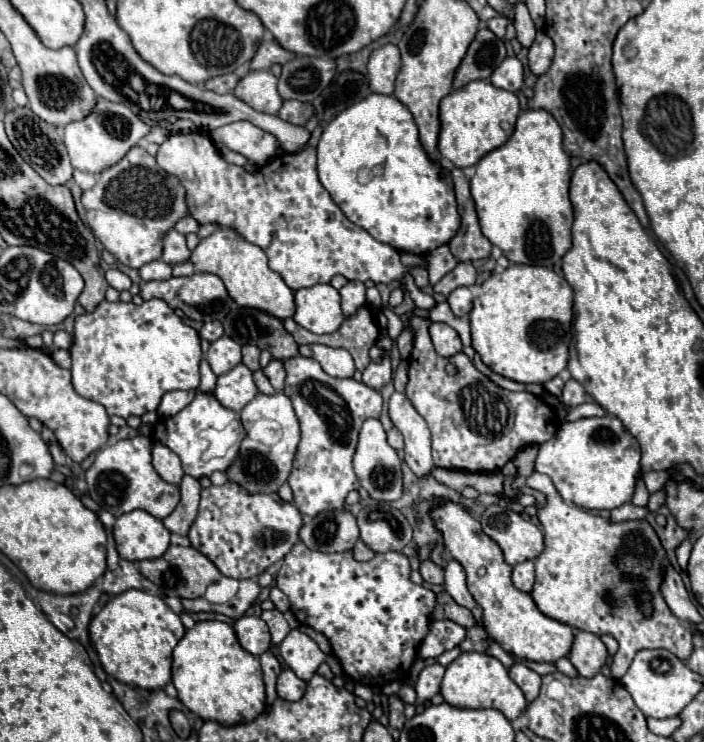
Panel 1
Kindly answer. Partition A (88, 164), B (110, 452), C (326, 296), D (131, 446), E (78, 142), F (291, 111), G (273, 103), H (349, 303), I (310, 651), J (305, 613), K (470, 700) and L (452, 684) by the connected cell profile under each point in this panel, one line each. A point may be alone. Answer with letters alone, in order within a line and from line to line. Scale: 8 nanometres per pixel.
A E
B D
C
F
G
H
I
J
K L

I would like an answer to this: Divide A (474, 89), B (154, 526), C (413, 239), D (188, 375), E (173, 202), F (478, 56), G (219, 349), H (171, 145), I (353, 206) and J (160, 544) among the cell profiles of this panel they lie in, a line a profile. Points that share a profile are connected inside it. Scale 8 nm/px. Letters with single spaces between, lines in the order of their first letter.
A
B J
C I
D
E
F
G
H

